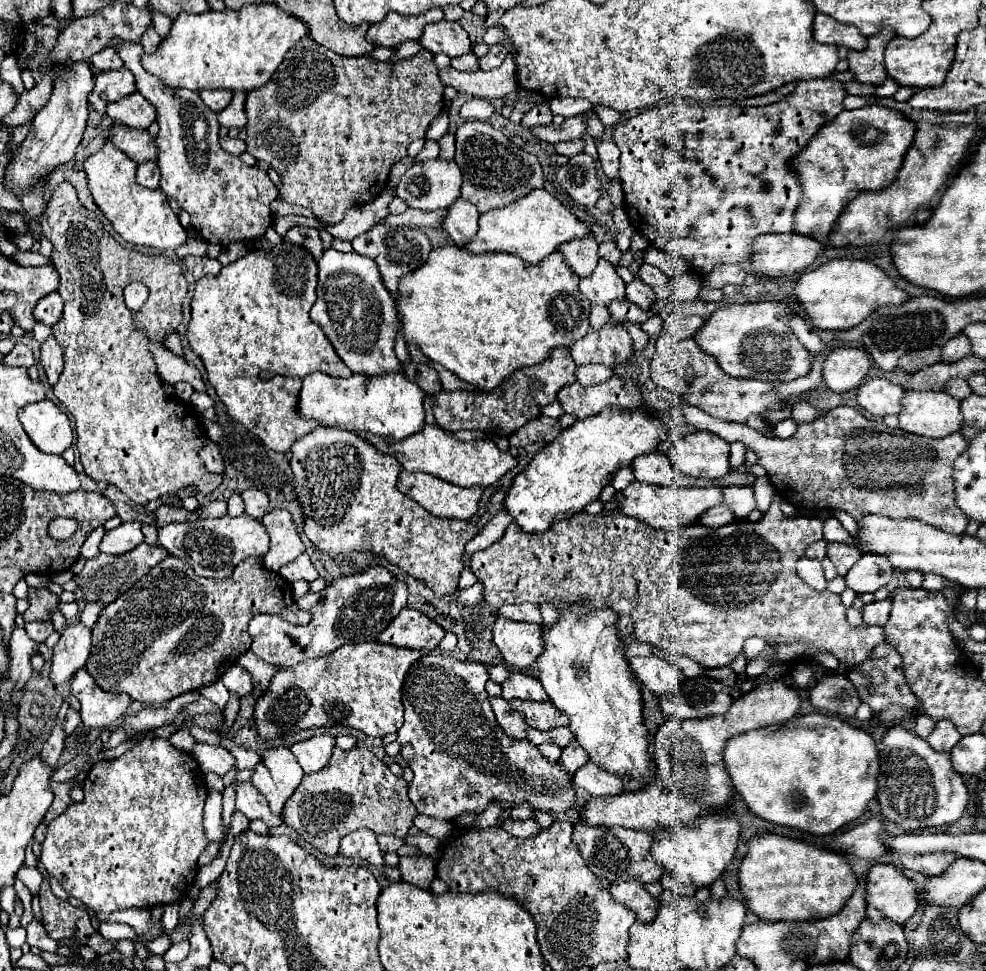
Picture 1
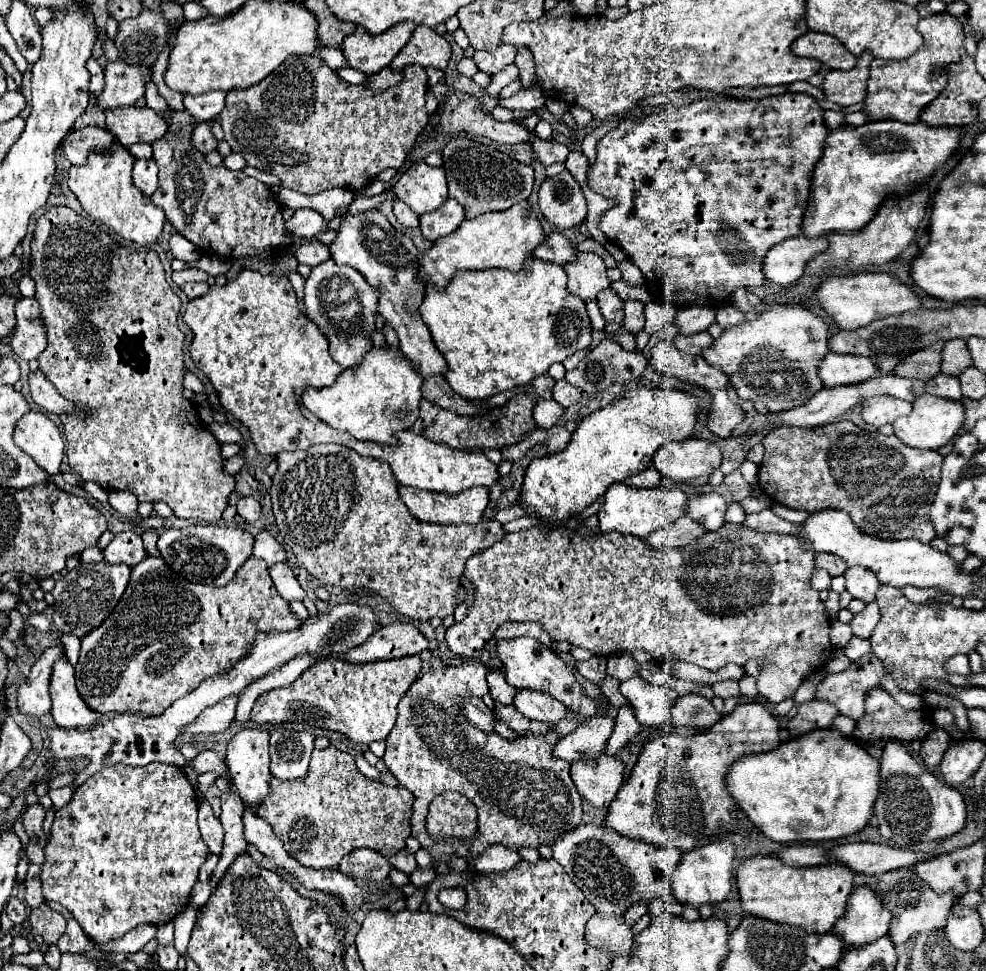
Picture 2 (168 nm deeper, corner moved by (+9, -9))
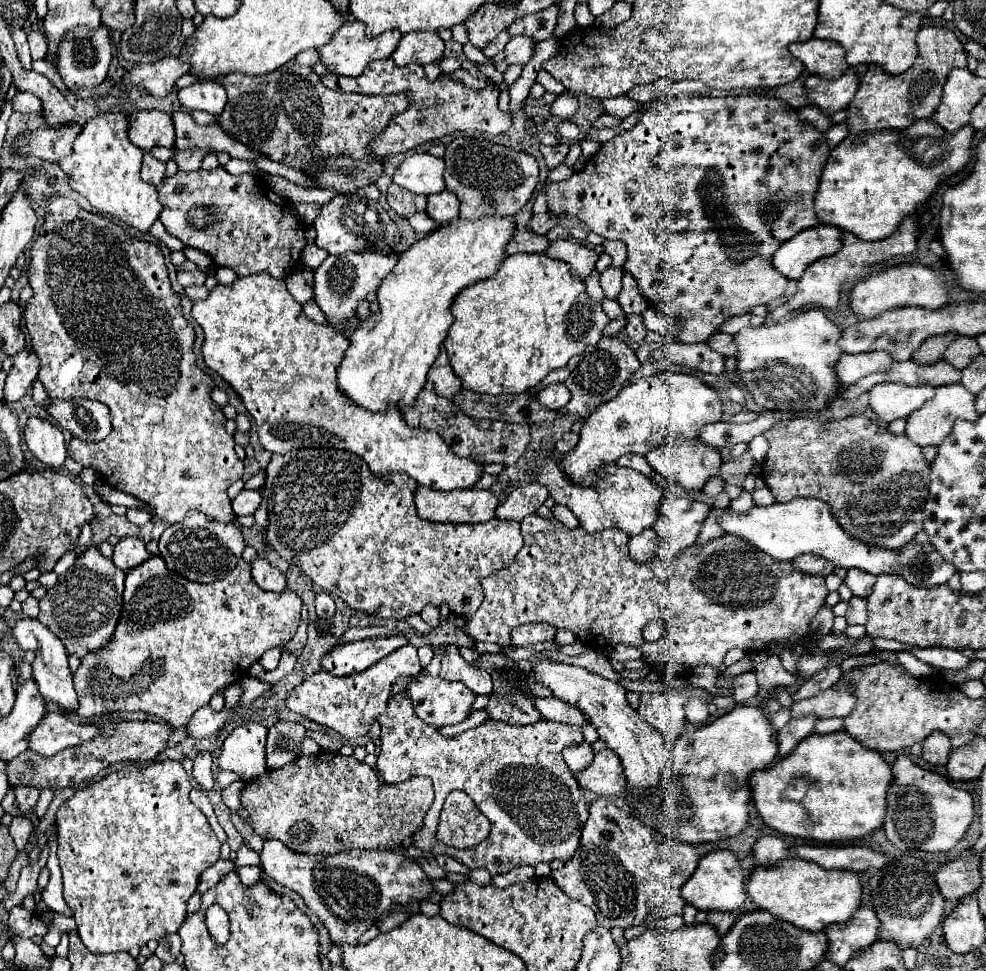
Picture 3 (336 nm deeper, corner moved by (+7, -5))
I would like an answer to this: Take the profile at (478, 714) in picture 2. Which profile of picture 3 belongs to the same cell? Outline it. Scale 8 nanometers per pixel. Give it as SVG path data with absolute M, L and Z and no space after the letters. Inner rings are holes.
M421 671L415 677L411 677L409 683L407 683L407 687L403 691L411 699L415 715L421 721L425 721L429 725L435 725L435 727L461 723L463 719L467 719L469 709L471 709L471 705L475 701L475 693L469 691L463 683L451 683L451 681L445 681L441 677L431 677L425 671Z

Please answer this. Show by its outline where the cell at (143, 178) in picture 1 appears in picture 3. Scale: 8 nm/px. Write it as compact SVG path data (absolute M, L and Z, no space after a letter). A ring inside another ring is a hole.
M145 153L143 155L143 167L141 167L141 179L145 183L151 183L157 187L163 181L163 173L165 173L165 163L157 161L151 153Z

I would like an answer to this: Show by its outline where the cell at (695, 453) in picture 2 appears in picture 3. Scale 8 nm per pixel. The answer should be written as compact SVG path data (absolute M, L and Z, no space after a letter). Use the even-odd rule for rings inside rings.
M679 439L679 441L673 441L673 443L661 445L653 451L649 451L645 455L645 459L651 465L653 473L661 475L669 485L677 485L677 487L681 487L689 493L701 491L703 485L707 483L707 479L717 475L719 467L721 467L719 451L713 451L713 447L705 447L705 443L697 443L697 439L693 439L693 441Z

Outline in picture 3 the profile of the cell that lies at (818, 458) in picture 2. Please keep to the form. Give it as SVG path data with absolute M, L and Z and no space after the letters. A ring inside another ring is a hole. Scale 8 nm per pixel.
M823 417L793 419L771 427L763 435L769 441L769 453L761 477L771 489L775 501L783 503L795 497L821 499L831 507L845 533L873 547L899 549L921 531L923 501L929 491L929 463L921 455L921 447L911 443L907 435L893 435L887 427L881 427L867 417L845 417L839 421Z

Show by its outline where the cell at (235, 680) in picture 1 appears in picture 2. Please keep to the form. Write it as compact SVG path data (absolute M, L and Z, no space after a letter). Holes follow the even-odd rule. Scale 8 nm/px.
M227 697L211 707L207 707L191 725L187 725L181 733L185 735L195 735L195 733L203 733L203 735L213 735L219 733L223 729L227 729L233 723L235 717L235 705L237 705L237 697Z

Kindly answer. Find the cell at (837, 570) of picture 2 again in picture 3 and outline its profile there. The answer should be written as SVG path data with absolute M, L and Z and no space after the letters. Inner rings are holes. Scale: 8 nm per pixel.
M799 555L793 561L793 567L797 567L799 573L805 573L805 575L821 575L821 577L827 577L835 569L833 563L825 563L825 559L817 557L817 555Z

